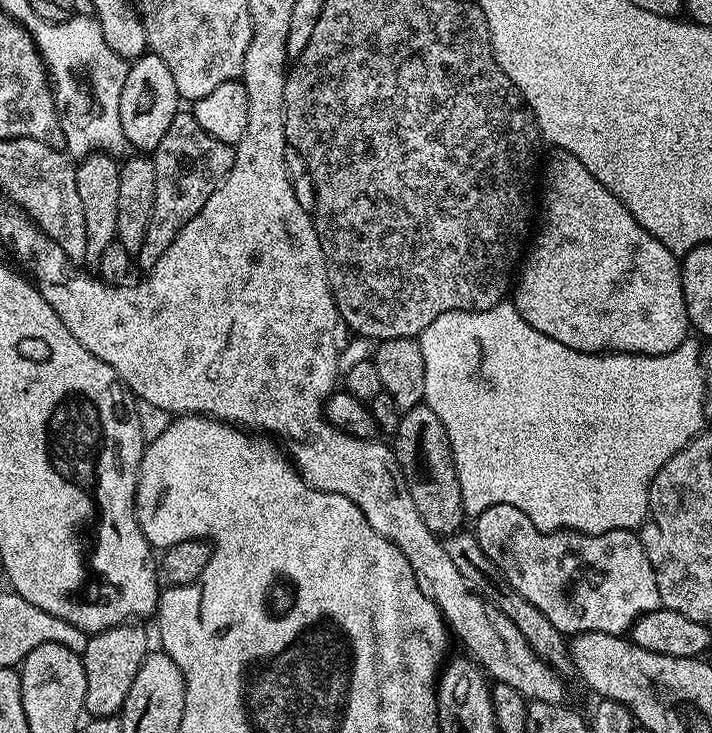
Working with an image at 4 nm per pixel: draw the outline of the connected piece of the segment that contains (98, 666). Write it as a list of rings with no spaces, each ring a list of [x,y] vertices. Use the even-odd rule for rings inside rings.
[[[135,623],[119,624],[113,628],[107,628],[101,632],[93,632],[86,642],[86,650],[82,653],[84,669],[86,670],[86,698],[84,710],[89,717],[116,716],[124,708],[126,694],[130,694],[130,685],[138,675],[138,666],[148,657],[150,645],[148,636],[140,628],[135,628]]]

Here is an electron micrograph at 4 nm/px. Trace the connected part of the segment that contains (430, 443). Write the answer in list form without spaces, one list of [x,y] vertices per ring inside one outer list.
[[[421,402],[407,409],[398,422],[398,430],[391,437],[390,447],[396,453],[396,461],[406,478],[406,490],[410,490],[422,522],[434,535],[441,538],[453,536],[465,527],[466,513],[462,506],[462,490],[458,486],[458,474],[452,457],[450,438],[442,418]]]

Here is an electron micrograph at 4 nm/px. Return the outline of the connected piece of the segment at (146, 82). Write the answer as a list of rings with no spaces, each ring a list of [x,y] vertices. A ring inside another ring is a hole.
[[[145,54],[129,67],[126,84],[122,89],[121,122],[125,138],[137,153],[155,153],[158,142],[162,142],[166,130],[170,130],[170,122],[174,122],[181,108],[178,86],[174,86],[170,66],[166,66],[162,58]]]

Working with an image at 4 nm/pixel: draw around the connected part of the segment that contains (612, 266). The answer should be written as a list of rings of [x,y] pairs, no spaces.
[[[560,158],[564,160],[552,160],[548,164],[548,193],[544,196],[544,201],[538,204],[538,224],[540,220],[540,233],[536,236],[536,241],[531,241],[526,255],[522,260],[522,271],[514,284],[514,303],[518,314],[534,326],[542,334],[554,338],[554,342],[562,342],[570,346],[570,350],[579,352],[643,352],[645,354],[655,354],[657,352],[669,352],[686,339],[686,313],[684,311],[684,295],[682,294],[682,282],[678,279],[677,257],[669,254],[665,248],[661,248],[658,241],[644,231],[642,226],[636,224],[634,217],[620,206],[617,200],[613,200],[609,192],[604,191],[601,184],[596,182],[584,168],[581,168],[577,160],[571,158]]]

